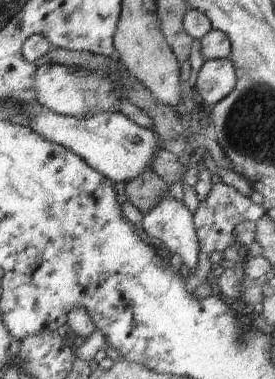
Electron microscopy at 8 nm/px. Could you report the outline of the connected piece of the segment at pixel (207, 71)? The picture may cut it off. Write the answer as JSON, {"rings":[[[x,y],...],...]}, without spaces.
{"rings":[[[230,59],[203,60],[193,88],[200,95],[202,107],[209,109],[232,91],[236,83],[234,66]]]}

